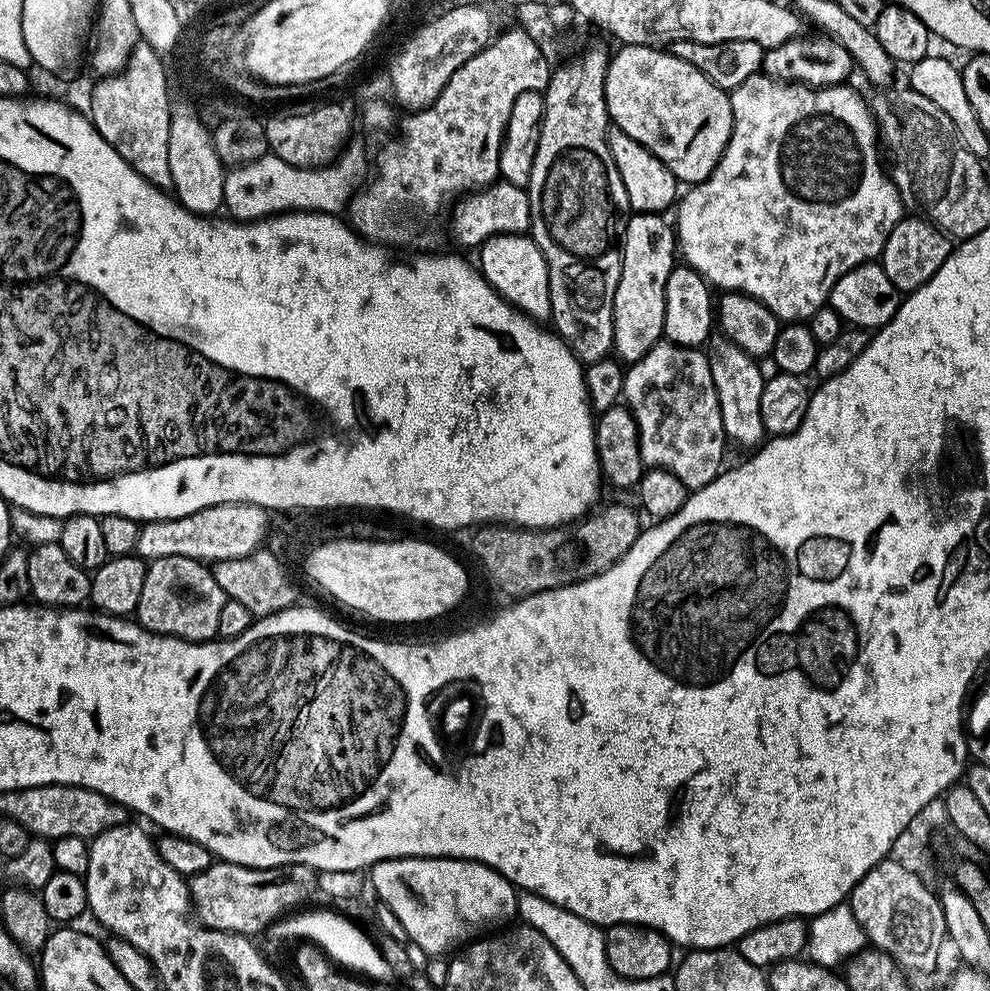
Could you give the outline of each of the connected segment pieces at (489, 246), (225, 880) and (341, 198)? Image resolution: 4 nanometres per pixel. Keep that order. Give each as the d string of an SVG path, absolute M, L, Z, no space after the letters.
M531 235L491 236L479 245L479 252L478 267L483 272L485 280L490 282L490 286L503 300L519 308L537 322L547 321L551 317L552 303L550 302L548 263L540 247L532 241Z
M214 862L205 872L191 877L190 891L194 915L207 928L239 932L256 938L268 927L299 909L317 895L317 871L305 864L284 864L280 868L247 868L241 864Z
M360 134L355 135L344 151L331 164L318 168L302 168L290 166L272 153L248 163L244 167L231 169L224 178L224 205L225 211L233 218L245 222L261 220L267 216L280 215L282 212L322 212L332 215L341 215L355 196L369 179L370 154L364 151L364 140Z

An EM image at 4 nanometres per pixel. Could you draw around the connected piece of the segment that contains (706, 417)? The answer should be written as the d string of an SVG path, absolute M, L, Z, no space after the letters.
M661 338L653 348L646 350L646 354L642 354L638 362L627 365L622 400L632 412L636 423L645 469L670 470L670 474L674 474L689 490L706 486L720 475L725 467L724 444L726 445L722 410L718 406L718 390L714 390L710 362L700 348L687 348L673 340Z

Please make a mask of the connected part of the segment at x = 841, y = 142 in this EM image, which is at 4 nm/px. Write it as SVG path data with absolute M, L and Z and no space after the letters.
M757 74L746 78L742 86L731 89L732 136L718 166L700 184L691 185L688 192L679 197L675 209L674 231L679 255L687 267L692 268L713 289L724 292L744 292L760 300L782 322L804 322L829 303L832 288L843 275L860 264L875 261L884 251L884 243L894 226L905 215L900 192L894 186L891 175L882 163L882 152L878 147L876 118L867 99L863 100L854 89L844 84L832 88L807 88L805 84L784 84L780 80Z

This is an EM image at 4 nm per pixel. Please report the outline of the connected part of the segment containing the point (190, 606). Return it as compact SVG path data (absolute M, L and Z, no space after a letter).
M181 556L158 558L148 564L146 583L134 616L147 632L158 636L176 636L193 642L215 640L219 637L219 619L225 599L222 586L214 582L207 563Z

